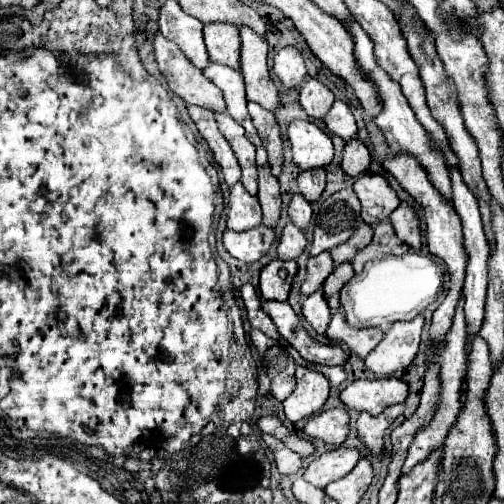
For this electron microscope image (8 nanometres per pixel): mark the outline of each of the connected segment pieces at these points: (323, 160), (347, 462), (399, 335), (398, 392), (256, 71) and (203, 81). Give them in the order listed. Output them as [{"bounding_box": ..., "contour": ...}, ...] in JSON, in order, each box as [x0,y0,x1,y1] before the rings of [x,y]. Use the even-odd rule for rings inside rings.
[{"bounding_box":[288,120,334,170],"contour":[[[294,120],[288,126],[288,140],[292,144],[294,164],[300,170],[324,168],[332,162],[334,148],[330,136],[310,120]]]},{"bounding_box":[304,446,360,488],"contour":[[[338,446],[312,460],[304,472],[304,480],[318,488],[326,488],[330,482],[344,478],[360,460],[358,448]]]},{"bounding_box":[366,314,424,376],"contour":[[[422,314],[408,322],[396,322],[388,330],[386,338],[366,356],[366,366],[374,374],[382,376],[392,376],[394,372],[408,368],[418,352],[422,326],[424,326]]]},{"bounding_box":[340,378,408,416],"contour":[[[398,378],[382,380],[356,380],[348,384],[340,400],[354,410],[364,410],[378,416],[390,404],[400,404],[408,396],[408,384]]]},{"bounding_box":[240,26,280,110],"contour":[[[240,26],[240,38],[242,38],[240,64],[246,80],[248,100],[260,104],[266,110],[276,110],[280,106],[280,98],[266,64],[268,44],[262,36],[258,36],[246,26]]]},{"bounding_box":[154,34,226,112],"contour":[[[162,34],[154,38],[154,52],[160,72],[166,76],[170,90],[186,104],[204,106],[212,112],[226,112],[226,102],[218,86],[214,86],[204,74],[184,58],[176,44],[168,42]]]}]

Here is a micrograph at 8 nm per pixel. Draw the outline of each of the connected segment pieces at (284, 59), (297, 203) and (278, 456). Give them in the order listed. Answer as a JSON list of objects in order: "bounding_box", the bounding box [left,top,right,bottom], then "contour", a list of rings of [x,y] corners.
[{"bounding_box":[274,46,306,88],"contour":[[[292,46],[282,48],[274,56],[274,72],[286,88],[296,88],[306,78],[306,66],[302,54]]]},{"bounding_box":[288,194,312,230],"contour":[[[296,194],[288,206],[288,216],[290,220],[300,228],[300,230],[306,230],[308,224],[310,224],[310,218],[312,218],[312,208],[310,204],[306,202],[306,198],[302,198],[302,194]]]},{"bounding_box":[262,434,302,474],"contour":[[[264,434],[262,438],[264,438],[266,446],[270,448],[270,452],[274,454],[274,460],[276,460],[276,466],[278,466],[280,474],[296,474],[302,468],[302,456],[300,454],[292,452],[280,440],[276,440],[268,434]]]}]

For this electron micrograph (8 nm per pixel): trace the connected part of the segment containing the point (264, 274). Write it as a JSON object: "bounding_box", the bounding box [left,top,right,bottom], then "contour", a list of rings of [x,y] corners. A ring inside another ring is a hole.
{"bounding_box":[260,260,296,302],"contour":[[[272,260],[262,272],[260,272],[260,294],[264,300],[278,300],[286,302],[292,288],[292,278],[296,274],[296,262],[284,262],[284,260]],[[290,268],[288,278],[280,278],[280,270]]]}

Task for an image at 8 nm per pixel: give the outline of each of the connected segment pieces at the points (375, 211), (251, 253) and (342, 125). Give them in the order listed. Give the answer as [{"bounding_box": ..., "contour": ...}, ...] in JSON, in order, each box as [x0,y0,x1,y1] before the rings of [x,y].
[{"bounding_box":[354,172,400,226],"contour":[[[364,172],[354,182],[354,192],[362,202],[362,220],[370,226],[386,220],[400,204],[396,192],[380,174]]]},{"bounding_box":[224,226,274,264],"contour":[[[258,226],[246,232],[232,232],[232,230],[224,232],[224,248],[230,252],[230,256],[246,264],[254,264],[262,256],[266,256],[272,242],[274,242],[274,230],[266,226]]]},{"bounding_box":[324,100,356,140],"contour":[[[342,100],[334,102],[330,112],[324,116],[324,124],[332,134],[340,136],[342,140],[350,140],[356,136],[356,120]]]}]

